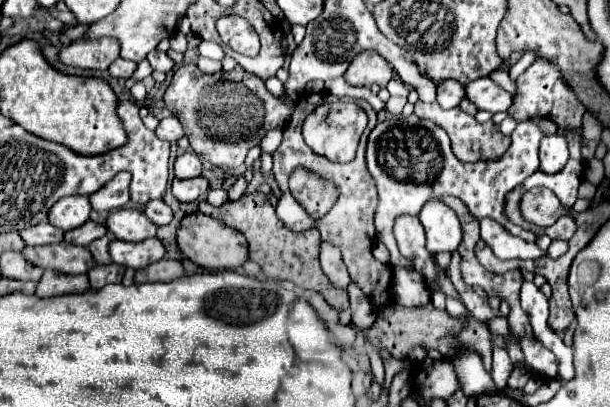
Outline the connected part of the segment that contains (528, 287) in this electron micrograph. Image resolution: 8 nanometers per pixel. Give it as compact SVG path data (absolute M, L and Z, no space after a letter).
M524 281L520 291L520 301L522 301L522 309L530 317L534 335L560 359L558 375L564 381L570 381L574 377L574 365L572 365L574 355L572 355L572 349L568 349L562 343L562 337L548 327L548 299L532 281Z

